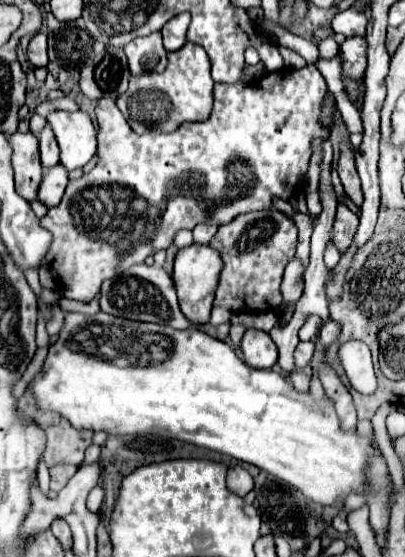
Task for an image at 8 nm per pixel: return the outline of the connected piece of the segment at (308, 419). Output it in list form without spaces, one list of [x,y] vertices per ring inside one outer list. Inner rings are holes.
[[[65,312],[65,324],[59,332],[57,342],[49,348],[49,354],[43,362],[43,372],[37,374],[29,384],[27,390],[33,392],[37,408],[43,412],[59,412],[63,418],[67,418],[73,428],[77,430],[93,430],[93,432],[107,432],[113,436],[125,436],[125,434],[157,434],[163,438],[175,438],[175,440],[183,440],[183,442],[191,442],[227,456],[233,456],[237,460],[255,464],[257,468],[267,470],[269,474],[289,482],[291,486],[295,486],[297,490],[303,492],[303,496],[307,500],[313,500],[321,506],[333,504],[339,498],[347,498],[349,492],[361,492],[365,494],[365,468],[369,458],[375,454],[375,450],[371,448],[371,444],[367,444],[367,440],[363,440],[361,436],[357,436],[355,430],[351,432],[343,432],[339,426],[339,418],[333,410],[333,402],[325,396],[323,400],[315,402],[313,396],[307,392],[297,392],[293,388],[293,384],[283,376],[277,374],[273,370],[257,370],[257,368],[249,368],[231,346],[227,346],[225,342],[205,334],[199,328],[187,328],[187,330],[175,330],[171,326],[161,326],[161,324],[147,324],[147,322],[135,322],[135,320],[127,320],[127,318],[115,318],[111,314],[105,312],[97,312],[97,314],[79,314],[79,312]]]

